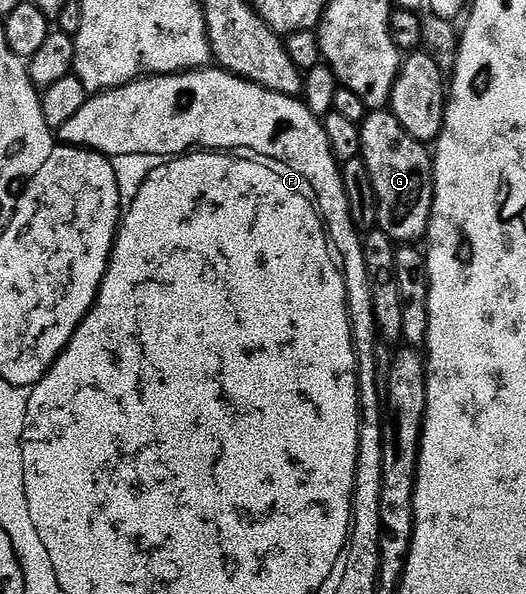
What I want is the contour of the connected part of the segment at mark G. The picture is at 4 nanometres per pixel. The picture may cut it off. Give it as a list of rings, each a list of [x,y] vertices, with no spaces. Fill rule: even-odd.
[[[371,111],[359,126],[361,161],[367,164],[371,189],[379,204],[378,228],[396,243],[415,243],[427,232],[435,198],[433,153],[395,118],[390,111]]]

